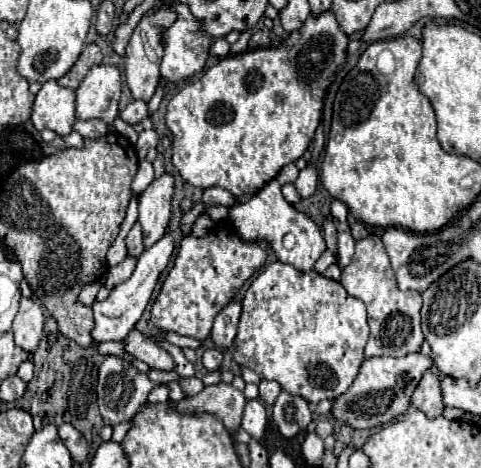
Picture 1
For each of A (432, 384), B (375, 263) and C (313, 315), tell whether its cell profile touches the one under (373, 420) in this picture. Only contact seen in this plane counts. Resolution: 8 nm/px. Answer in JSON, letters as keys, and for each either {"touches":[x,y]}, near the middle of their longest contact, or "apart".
{"A":{"touches":[416,385]},"B":{"touches":[392,356]},"C":{"touches":[353,380]}}

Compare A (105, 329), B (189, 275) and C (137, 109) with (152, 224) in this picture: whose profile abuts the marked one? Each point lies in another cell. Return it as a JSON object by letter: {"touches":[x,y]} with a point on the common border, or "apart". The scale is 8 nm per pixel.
{"A":{"touches":[156,241]},"B":"apart","C":"apart"}

